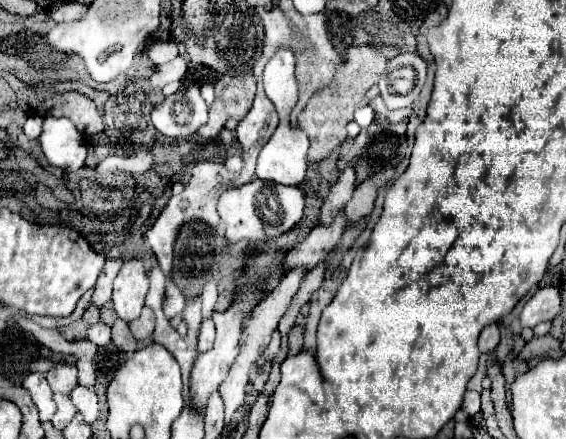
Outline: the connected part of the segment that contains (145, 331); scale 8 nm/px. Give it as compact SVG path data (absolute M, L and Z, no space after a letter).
M147 306L143 308L143 312L141 312L141 316L137 320L129 322L129 330L131 330L131 334L133 334L135 340L149 338L153 334L153 328L155 328L155 314Z

